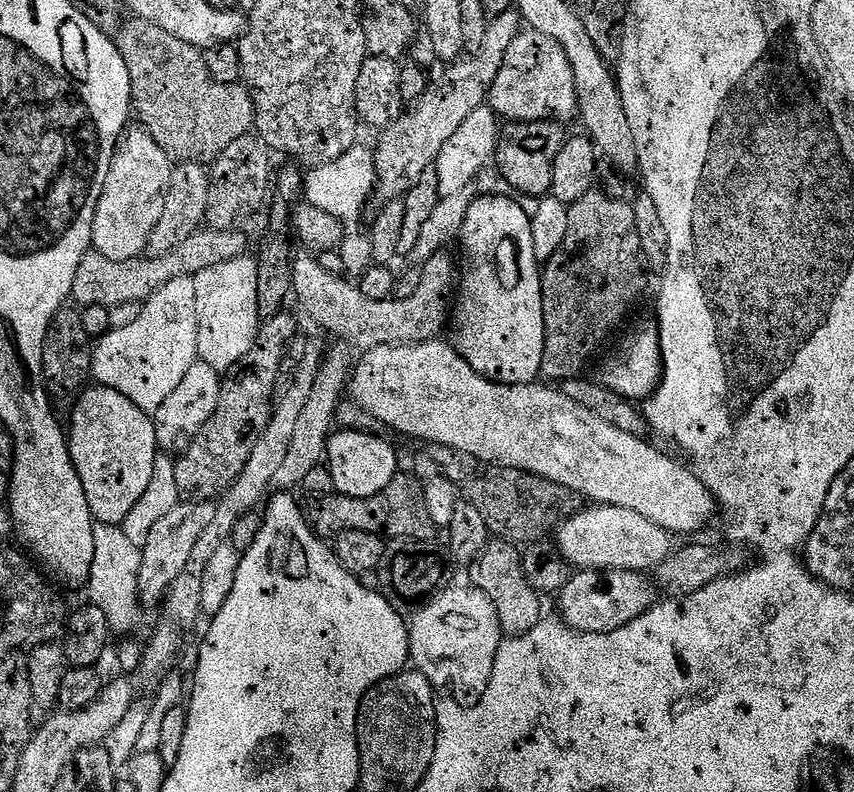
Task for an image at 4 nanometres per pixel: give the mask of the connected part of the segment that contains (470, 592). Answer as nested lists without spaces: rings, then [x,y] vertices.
[[[447,588],[437,591],[411,617],[408,629],[410,660],[415,671],[421,672],[433,689],[452,688],[451,695],[456,698],[464,694],[480,696],[488,689],[496,669],[496,655],[502,643],[500,619],[494,602],[477,588]]]

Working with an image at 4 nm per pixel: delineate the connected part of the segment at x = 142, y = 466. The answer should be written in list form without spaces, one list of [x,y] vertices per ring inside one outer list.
[[[92,386],[80,398],[80,409],[70,414],[72,432],[68,436],[68,447],[72,449],[72,461],[78,470],[78,478],[86,490],[88,505],[93,517],[101,524],[123,525],[124,519],[140,504],[156,476],[156,425],[153,417],[147,416],[126,394],[103,386]]]

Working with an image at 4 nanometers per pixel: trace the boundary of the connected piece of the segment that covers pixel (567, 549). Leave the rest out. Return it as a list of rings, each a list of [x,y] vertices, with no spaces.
[[[602,504],[587,508],[561,524],[554,536],[560,553],[573,569],[648,574],[672,555],[673,537],[662,526],[650,522],[650,518],[622,506]]]

